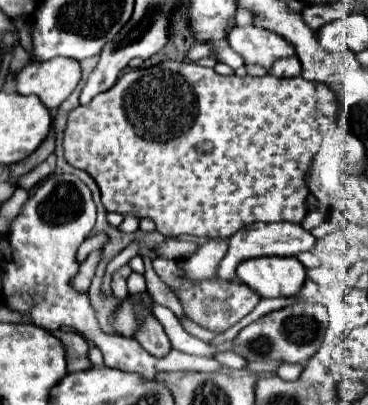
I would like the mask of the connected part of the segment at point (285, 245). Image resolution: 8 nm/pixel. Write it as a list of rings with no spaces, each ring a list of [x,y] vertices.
[[[269,222],[269,224],[251,224],[249,228],[239,230],[229,238],[229,250],[217,266],[217,276],[223,280],[235,280],[235,268],[239,262],[261,258],[261,256],[297,256],[301,252],[313,250],[315,236],[307,232],[301,224],[295,222]]]

